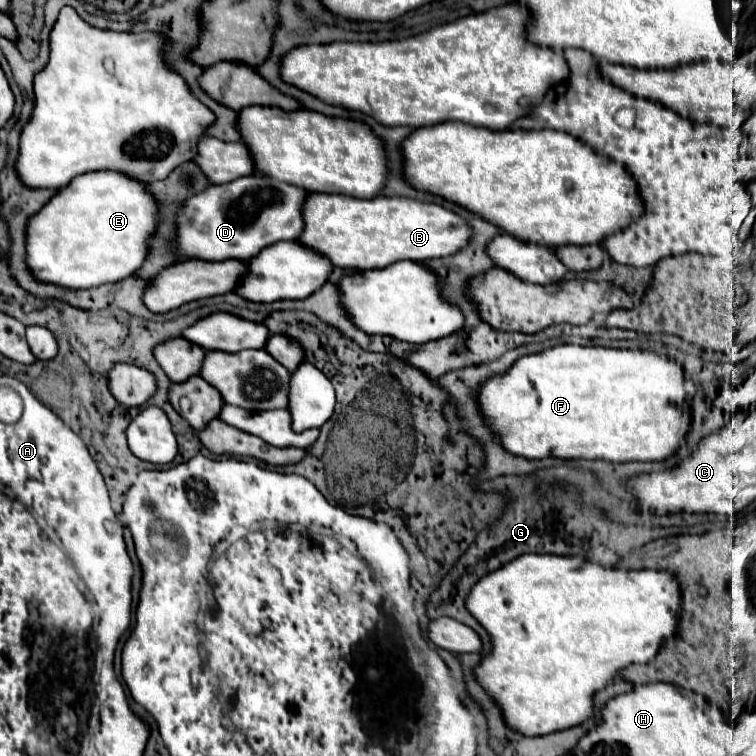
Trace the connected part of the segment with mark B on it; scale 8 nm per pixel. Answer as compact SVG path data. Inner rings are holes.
M310 193L302 205L304 229L298 243L328 257L340 269L378 269L396 261L424 261L448 257L470 239L470 227L452 211L404 197L354 199L346 195Z

